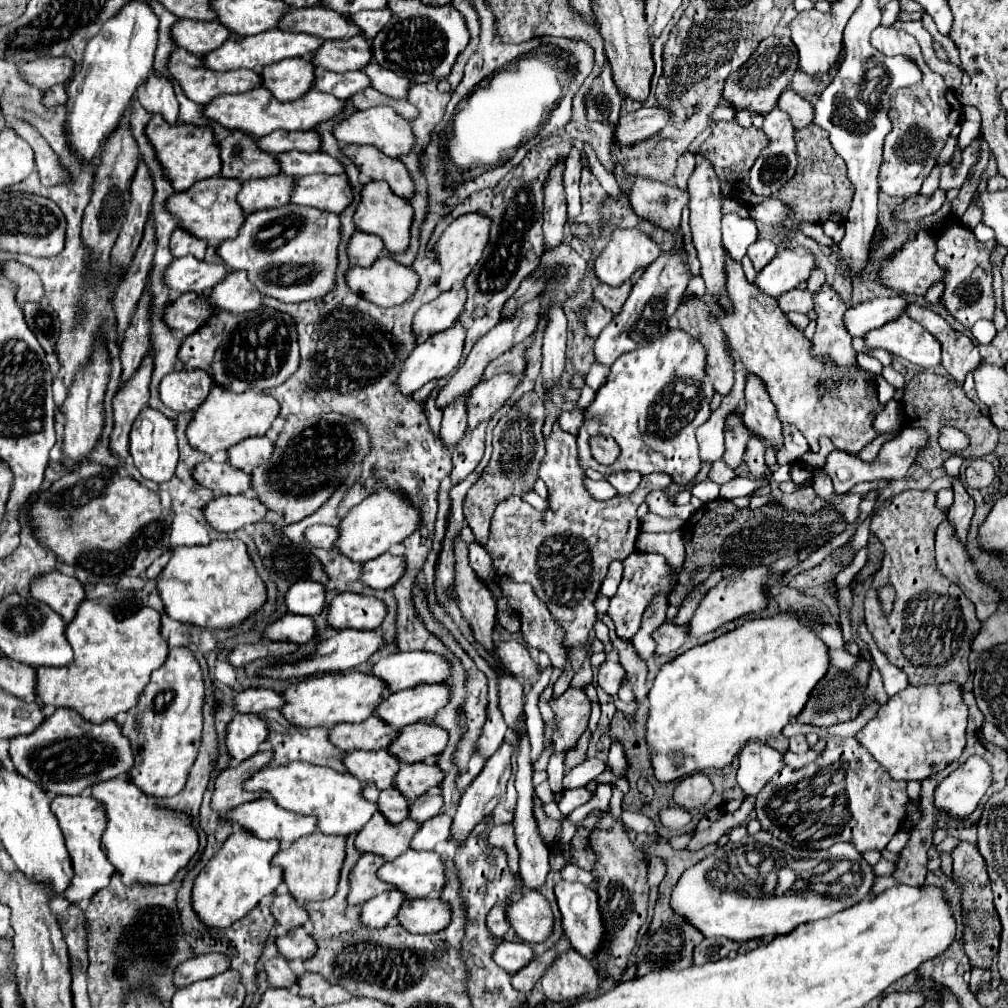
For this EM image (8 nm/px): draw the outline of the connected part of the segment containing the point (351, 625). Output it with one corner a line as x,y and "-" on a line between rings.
340,593
328,605
326,625
330,629
378,629
386,615
386,605
376,597
364,597
358,593

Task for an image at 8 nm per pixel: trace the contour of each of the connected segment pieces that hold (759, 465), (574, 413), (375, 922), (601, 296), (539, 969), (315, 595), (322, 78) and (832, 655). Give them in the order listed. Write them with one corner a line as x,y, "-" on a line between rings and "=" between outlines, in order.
754,435
750,437
742,463
748,467
748,471
754,477
760,477
760,475
764,475
768,471
768,467
764,463
764,443
758,437
754,437
=
582,409
564,411
564,413
560,413
560,417
558,417
558,427
560,427
562,431
566,431
566,433
576,435
578,429
580,429
580,425
582,425
582,421
584,421
584,411
582,411
=
396,889
384,891
382,895
366,901
360,909
362,925
366,925
370,929
386,927
388,921
396,919
396,913
404,901
406,901
406,897
402,897
402,893
398,893
=
598,281
596,287
594,287
594,297
596,297
606,309
610,309
610,311
616,315
618,309
622,307
622,303
626,301
630,289
632,289
632,283
630,283
630,281
624,281
624,283
618,285
618,287
602,285
602,283
=
560,939
550,951
546,951
546,953
540,955
540,957
534,957
534,961
530,961
530,965
522,967
518,973
514,973
514,975
510,977
514,989
518,989
518,991
522,991
522,993
528,993
528,991
534,987
534,983
544,975
544,971
548,969
548,965
550,965
560,953
564,953
566,949
570,949
570,941
568,941
568,939
=
296,581
288,589
284,603
294,615
318,615
324,609
324,587
314,581
=
320,69
318,81
314,81
314,89
322,91
322,93
330,93
338,99
348,99
366,87
370,87
370,79
362,71
334,73
334,71
=
828,649
828,659
830,659
830,665
834,665
834,667
850,669
850,665
854,665
860,657
848,655
848,653
842,651
842,649

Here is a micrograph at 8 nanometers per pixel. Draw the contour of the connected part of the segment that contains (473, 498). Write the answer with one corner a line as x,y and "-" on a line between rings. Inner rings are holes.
530,391
516,405
512,405
512,409
494,427
492,459
488,467
482,471
480,479
474,483
474,487
470,487
464,499
464,517
474,533
476,543
480,543
482,547
488,541
488,527
492,517
490,513
494,511
498,501
528,491
538,479
538,467
544,457
544,437
542,437
544,419
546,419
546,409
542,397
538,391

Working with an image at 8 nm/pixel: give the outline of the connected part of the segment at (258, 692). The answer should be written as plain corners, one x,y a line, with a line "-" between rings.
246,689
234,695
234,709
238,713
262,713
266,709
280,709
282,695
272,689

